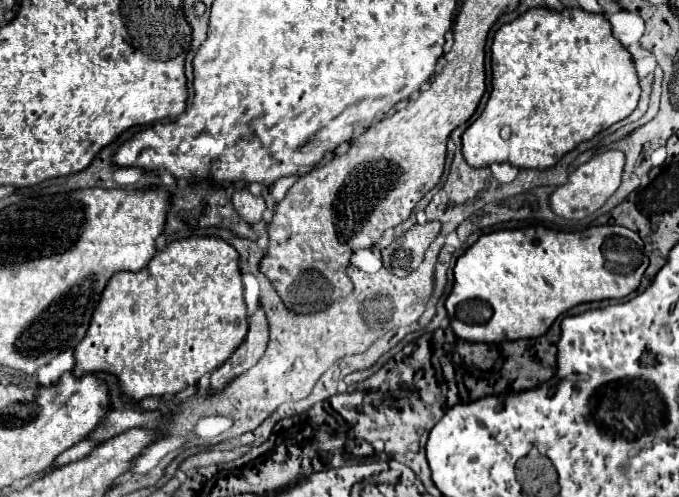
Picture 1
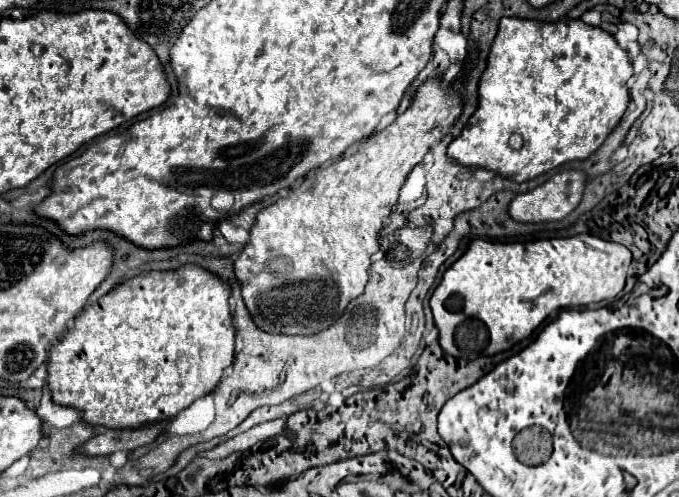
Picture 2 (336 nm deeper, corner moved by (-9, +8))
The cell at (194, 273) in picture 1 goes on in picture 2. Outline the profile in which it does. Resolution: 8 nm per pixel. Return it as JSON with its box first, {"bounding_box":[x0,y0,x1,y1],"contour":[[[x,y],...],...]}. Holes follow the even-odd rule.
{"bounding_box":[47,266,235,428],"contour":[[[181,266],[179,270],[169,270],[169,272],[147,272],[135,278],[129,278],[123,282],[119,288],[107,292],[105,296],[99,298],[97,306],[91,304],[87,306],[79,318],[73,320],[73,326],[63,334],[61,340],[57,340],[49,348],[49,362],[47,362],[47,388],[51,390],[51,398],[55,404],[75,408],[83,412],[83,422],[89,426],[107,426],[107,428],[141,428],[145,424],[155,424],[169,420],[177,416],[181,410],[185,410],[189,404],[193,404],[197,398],[207,396],[221,380],[223,370],[233,364],[233,350],[235,350],[235,328],[233,328],[233,318],[229,312],[229,284],[221,282],[215,274],[207,272],[205,268],[199,266]]]}

